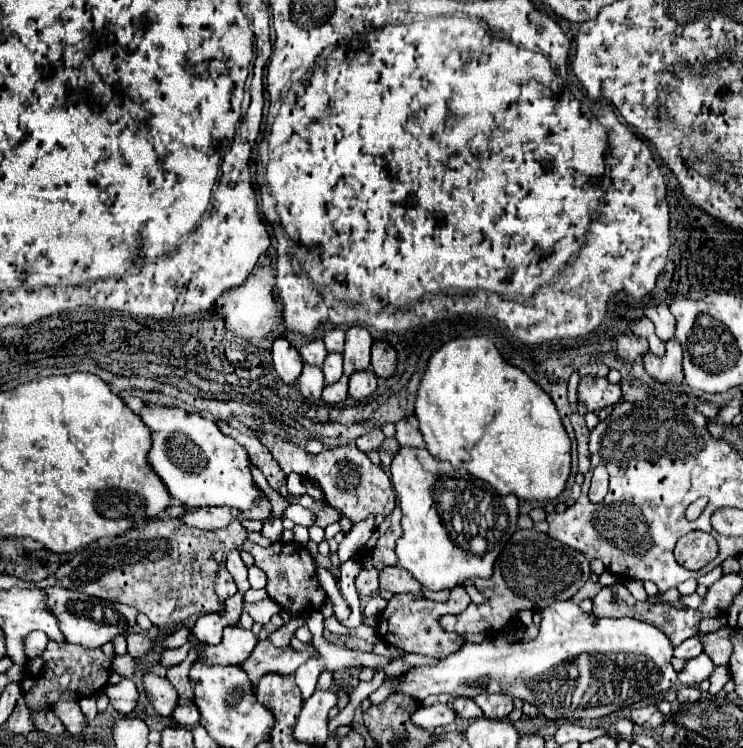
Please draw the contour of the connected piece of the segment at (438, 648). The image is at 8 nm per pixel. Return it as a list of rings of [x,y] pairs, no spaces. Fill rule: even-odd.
[[[455,587],[455,591],[451,591],[449,599],[443,603],[425,599],[421,593],[419,595],[393,595],[385,607],[385,611],[379,617],[377,623],[377,633],[383,635],[381,641],[399,647],[407,653],[419,653],[419,655],[431,655],[431,657],[443,657],[449,655],[451,651],[457,651],[463,645],[463,639],[457,633],[445,633],[439,625],[437,619],[445,613],[457,615],[461,611],[467,609],[467,605],[471,603],[465,587]]]

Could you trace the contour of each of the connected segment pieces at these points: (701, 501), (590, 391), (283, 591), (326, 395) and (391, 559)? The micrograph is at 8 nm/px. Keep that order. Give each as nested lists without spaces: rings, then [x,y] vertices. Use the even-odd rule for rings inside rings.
[[[702,497],[696,500],[695,502],[693,502],[691,505],[689,505],[689,507],[685,512],[686,518],[689,521],[696,520],[705,509],[707,502],[708,502],[708,499],[705,497]]]
[[[587,377],[579,383],[579,413],[585,415],[587,411],[599,411],[611,407],[623,399],[621,387],[611,385],[605,377]]]
[[[247,540],[243,544],[243,550],[254,557],[257,567],[261,570],[265,569],[265,573],[267,573],[267,593],[283,609],[293,611],[295,615],[307,615],[311,609],[319,611],[325,605],[327,593],[319,585],[317,571],[315,571],[315,561],[303,545],[279,541],[279,543],[273,543],[271,547],[267,547],[267,549],[261,549],[261,546]],[[263,565],[267,565],[267,567],[263,567]],[[301,591],[313,591],[313,599],[311,599],[311,595],[297,599],[297,595]]]
[[[343,375],[337,383],[333,383],[333,385],[327,385],[325,389],[323,389],[323,401],[327,403],[327,405],[343,405],[345,401],[347,401],[347,397],[349,397],[349,393],[347,393],[347,377]]]
[[[395,507],[391,515],[385,517],[385,521],[373,531],[371,539],[365,545],[365,551],[373,559],[373,567],[385,569],[397,565],[395,555],[395,541],[401,535],[401,509]]]

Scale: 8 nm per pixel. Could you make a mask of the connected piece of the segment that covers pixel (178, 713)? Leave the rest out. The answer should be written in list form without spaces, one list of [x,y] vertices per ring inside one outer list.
[[[179,705],[175,707],[173,715],[171,715],[179,725],[183,727],[191,727],[191,725],[197,725],[199,719],[201,719],[201,713],[197,709],[197,705]]]

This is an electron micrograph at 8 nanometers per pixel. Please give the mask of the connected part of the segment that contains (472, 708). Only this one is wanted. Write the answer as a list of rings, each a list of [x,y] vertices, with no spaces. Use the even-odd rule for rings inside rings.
[[[453,699],[453,709],[461,719],[467,719],[467,721],[483,717],[483,711],[475,705],[473,699]]]

